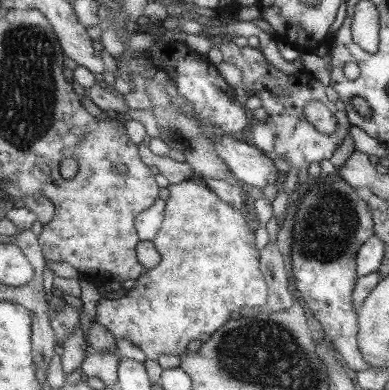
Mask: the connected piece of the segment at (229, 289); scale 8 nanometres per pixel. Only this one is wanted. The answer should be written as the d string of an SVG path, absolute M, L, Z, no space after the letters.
M182 180L167 185L169 194L165 200L163 218L151 242L160 255L155 267L146 269L136 279L135 285L127 289L118 299L99 299L96 305L96 322L119 340L124 338L137 346L145 358L156 360L159 354L180 356L191 340L205 342L226 323L229 314L235 311L266 312L268 288L259 266L259 252L255 248L253 222L249 212L222 201L209 187Z

